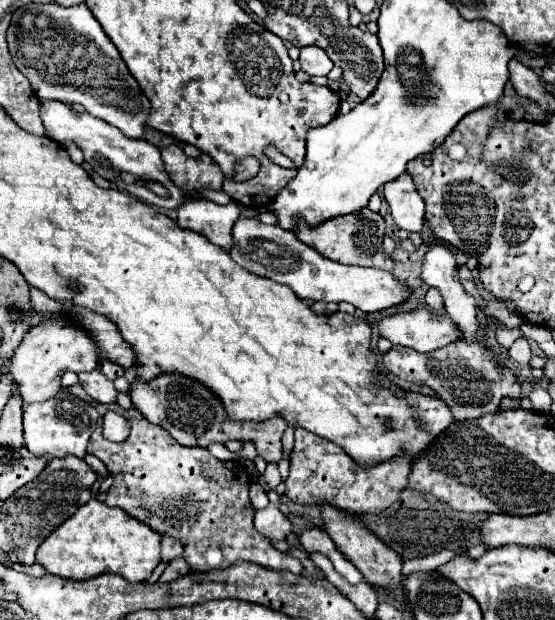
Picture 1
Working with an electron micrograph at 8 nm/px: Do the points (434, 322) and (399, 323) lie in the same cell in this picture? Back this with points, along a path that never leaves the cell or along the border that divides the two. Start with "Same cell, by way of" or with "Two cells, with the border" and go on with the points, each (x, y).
Same cell, by way of (416, 324)

